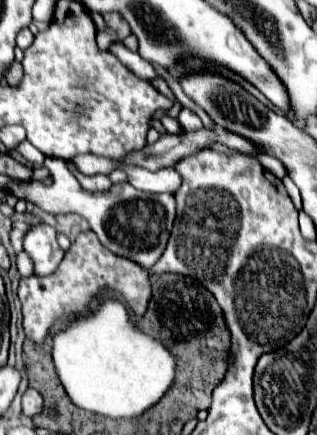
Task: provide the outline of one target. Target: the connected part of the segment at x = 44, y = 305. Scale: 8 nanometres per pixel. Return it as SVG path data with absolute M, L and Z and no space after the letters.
M82 232L78 234L76 242L66 252L64 260L60 262L58 270L50 276L30 276L22 278L18 286L18 298L22 302L22 328L26 332L26 338L30 338L34 344L44 344L48 330L54 326L56 318L68 318L68 320L80 320L88 314L90 302L102 292L102 290L114 290L118 292L126 306L132 310L134 316L142 316L150 298L150 282L148 272L142 270L132 260L120 258L106 250L96 234Z

